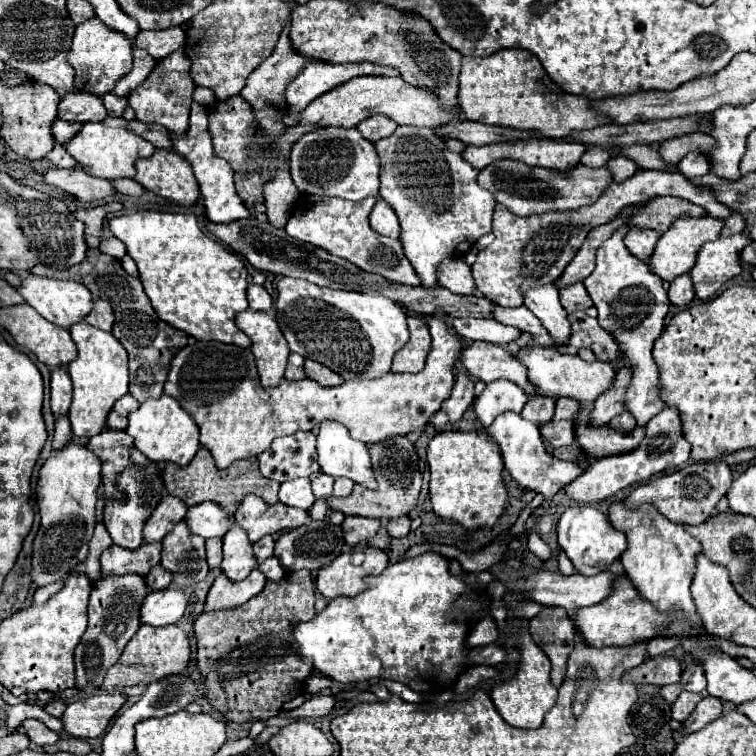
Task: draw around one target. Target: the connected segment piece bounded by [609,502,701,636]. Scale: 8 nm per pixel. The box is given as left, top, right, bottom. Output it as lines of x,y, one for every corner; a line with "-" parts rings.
613,502
611,508
609,508
609,520
613,524
613,528
625,532
627,536
627,550
623,552
621,556
621,564
625,568
625,574
629,576
629,580
633,582
633,586
639,590
639,594
649,600
659,612
667,612
671,608
679,608
685,612
685,620
677,620
675,624
671,624
667,630
665,630
665,636
673,636
673,634
681,634
681,632
691,632
697,624
697,610
695,610
695,604
693,604
693,598
691,598
691,580
693,580
693,574
695,574
695,560
701,552
701,544
689,534
685,532
685,526
683,524
673,524
671,520
667,520
655,506
651,504
643,504
635,510
629,510
623,502

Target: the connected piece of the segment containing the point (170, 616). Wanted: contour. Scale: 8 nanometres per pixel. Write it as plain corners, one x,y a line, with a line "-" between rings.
167,588
163,592
149,592
141,604
139,620
147,626
169,626
183,616
187,604
189,600
185,592
175,588

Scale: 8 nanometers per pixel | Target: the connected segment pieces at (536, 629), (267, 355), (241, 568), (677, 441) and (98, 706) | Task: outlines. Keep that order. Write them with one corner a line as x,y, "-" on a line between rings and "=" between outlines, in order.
545,608
529,622
529,632
535,644
551,660
551,682
561,686
565,678
567,658
575,646
575,626
563,608
=
245,310
237,316
237,328
251,338
251,352
257,362
261,386
277,386
285,374
289,348
275,318
267,312
=
237,524
225,534
223,538
223,562
221,572
231,582
241,582
249,576
249,572
257,566
255,556
251,550
251,542
247,540
247,534
=
665,408
653,420
647,424
647,434
643,442
637,446
637,450
627,452
627,454
617,454
617,456
607,456
595,460
577,480
567,484
565,492
569,498
575,502
601,502
609,496
615,496
619,490
635,484
649,480
651,476
667,470
667,468
677,468
689,460
691,444
683,436
681,428
681,414
677,408
=
119,692
83,696
67,706
63,714
65,732
75,738
97,738
125,702
127,696

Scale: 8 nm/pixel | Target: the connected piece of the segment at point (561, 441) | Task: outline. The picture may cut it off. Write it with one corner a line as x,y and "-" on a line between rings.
551,420
549,424
545,424
541,428
541,434
543,434
543,440
553,448
569,446
575,440
575,432
573,432
573,422
571,420
561,420
561,422

